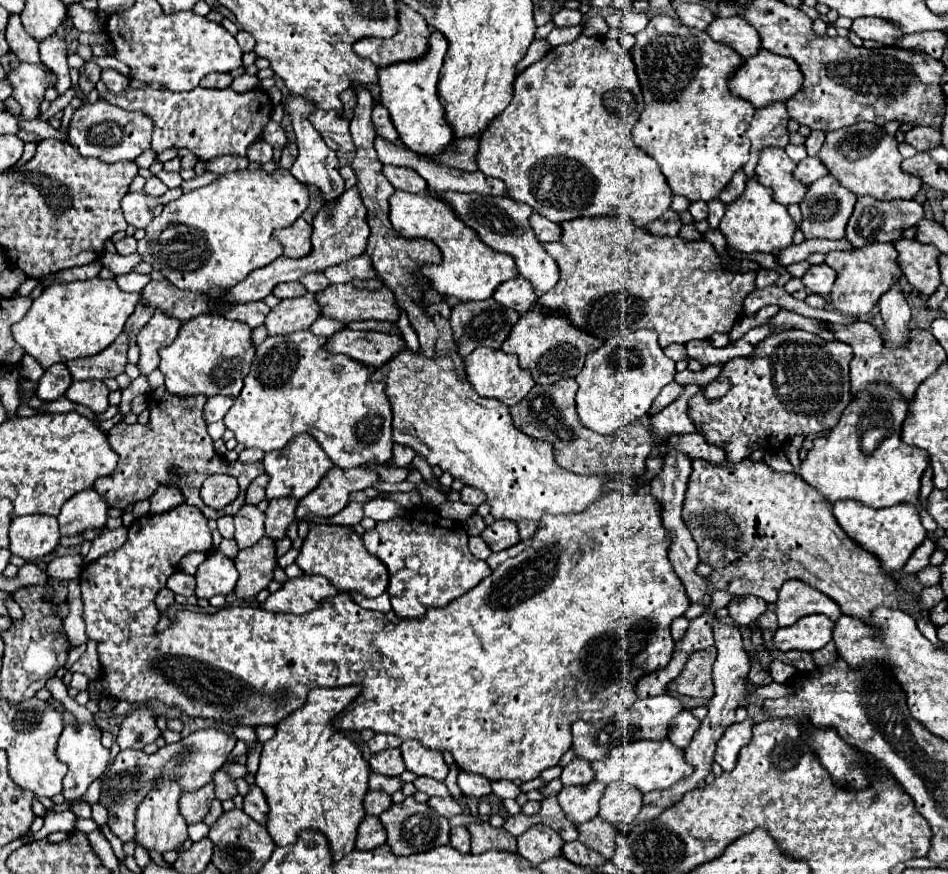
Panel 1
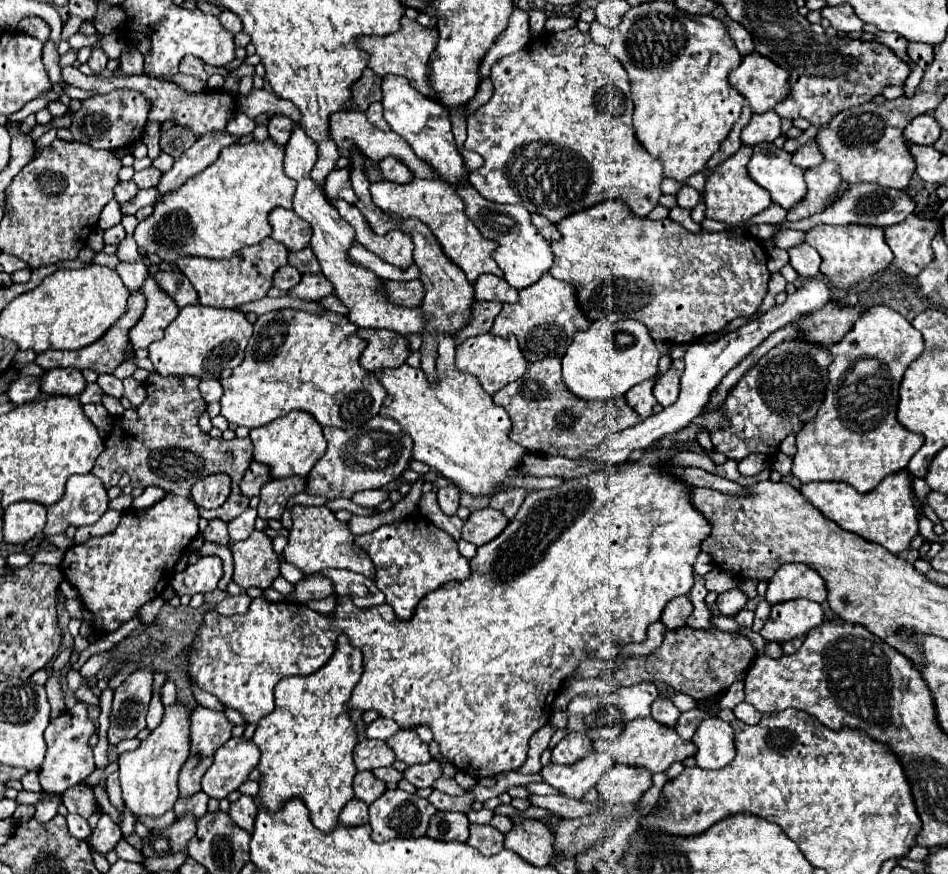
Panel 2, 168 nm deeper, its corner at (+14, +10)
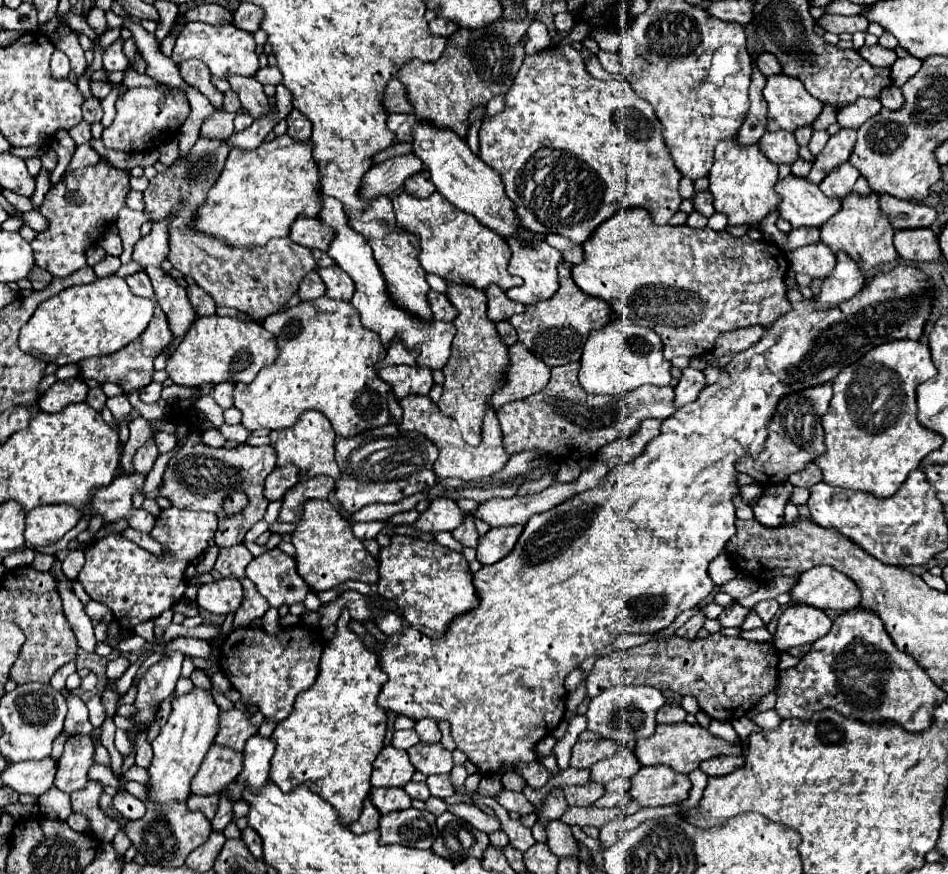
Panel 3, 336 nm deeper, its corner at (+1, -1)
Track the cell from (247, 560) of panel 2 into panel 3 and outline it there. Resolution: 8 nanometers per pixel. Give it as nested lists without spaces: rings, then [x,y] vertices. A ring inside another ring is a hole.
[[[279,548],[267,550],[263,556],[253,558],[247,566],[245,576],[257,586],[259,594],[273,608],[303,602],[307,592],[311,590],[299,576],[295,558],[281,552]]]

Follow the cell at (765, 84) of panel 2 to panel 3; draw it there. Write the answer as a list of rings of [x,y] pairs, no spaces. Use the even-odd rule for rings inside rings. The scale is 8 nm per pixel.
[[[785,74],[767,76],[767,84],[763,88],[763,98],[767,100],[769,114],[767,114],[767,130],[797,130],[799,126],[809,126],[821,114],[823,104],[815,100],[805,88],[801,80],[789,78]]]

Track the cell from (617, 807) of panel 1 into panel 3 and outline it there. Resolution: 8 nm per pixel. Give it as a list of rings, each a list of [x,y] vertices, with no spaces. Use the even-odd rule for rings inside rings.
[[[643,766],[631,778],[631,802],[639,808],[657,808],[673,802],[683,802],[691,782],[685,774],[677,774],[667,766]]]

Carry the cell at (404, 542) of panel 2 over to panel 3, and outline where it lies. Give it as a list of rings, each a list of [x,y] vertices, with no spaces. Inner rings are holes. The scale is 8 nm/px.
[[[393,534],[391,544],[379,552],[379,574],[379,596],[391,600],[399,608],[403,620],[429,638],[443,636],[447,624],[459,616],[459,612],[469,612],[479,604],[473,572],[465,556],[439,542]]]

